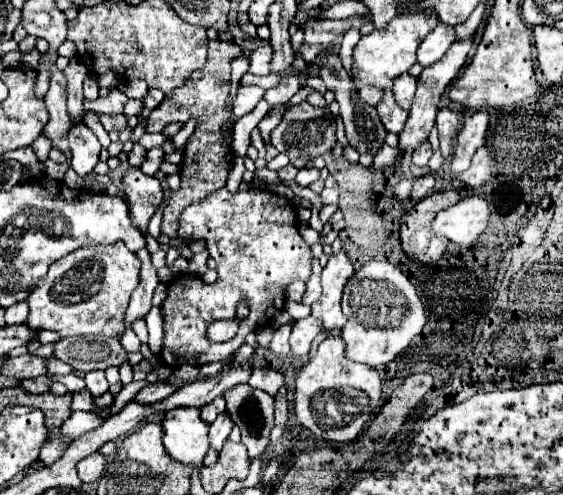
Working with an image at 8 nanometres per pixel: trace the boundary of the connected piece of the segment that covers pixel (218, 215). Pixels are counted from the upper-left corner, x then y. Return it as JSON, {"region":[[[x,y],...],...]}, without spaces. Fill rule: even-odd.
{"region":[[[225,187],[221,191],[215,191],[213,195],[209,195],[209,199],[189,205],[183,211],[181,225],[179,225],[179,237],[189,237],[189,235],[193,239],[207,241],[207,251],[217,261],[219,279],[213,285],[205,285],[197,275],[179,275],[169,283],[167,299],[161,305],[163,313],[165,313],[165,343],[163,343],[163,351],[161,351],[161,361],[169,367],[177,367],[183,363],[201,367],[205,363],[213,363],[213,361],[221,361],[221,359],[229,357],[235,349],[239,349],[243,345],[245,335],[249,335],[263,323],[269,323],[269,319],[267,319],[269,311],[275,313],[275,311],[283,309],[287,285],[293,283],[295,279],[307,281],[311,275],[313,255],[311,255],[309,245],[301,239],[301,235],[297,231],[297,211],[287,197],[277,195],[273,191],[255,189],[255,187],[247,189],[247,191],[237,191],[237,193],[229,193]],[[243,295],[251,303],[251,313],[247,315],[247,319],[239,321],[237,337],[223,341],[223,343],[209,341],[207,339],[209,325],[219,319],[233,321],[235,319],[235,301],[239,301]]]}

